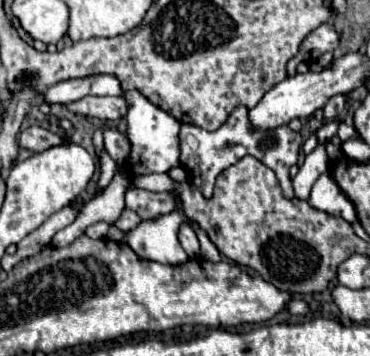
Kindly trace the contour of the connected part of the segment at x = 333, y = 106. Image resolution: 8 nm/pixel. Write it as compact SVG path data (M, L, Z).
M339 96L339 98L331 98L331 102L327 102L327 106L323 108L325 118L327 118L327 120L335 120L335 118L339 118L339 108L337 108L337 106L341 106L341 112L343 112L343 108L345 108L345 100L347 100L347 98L343 98L343 96Z

